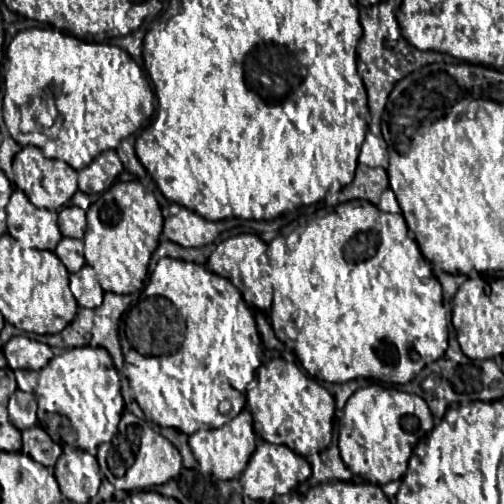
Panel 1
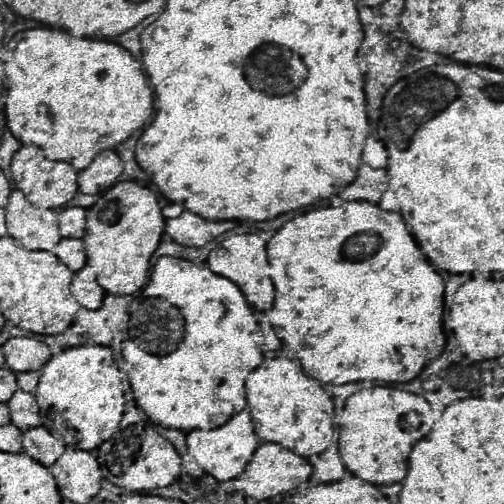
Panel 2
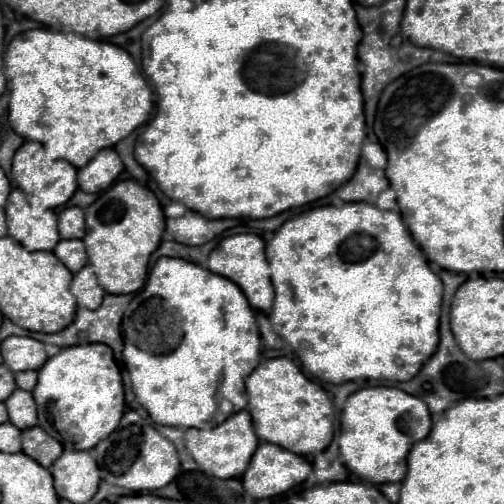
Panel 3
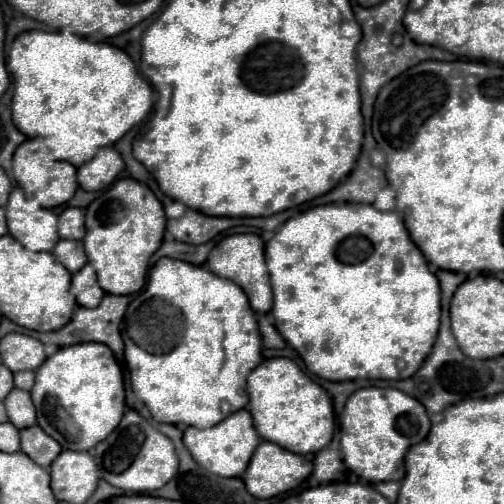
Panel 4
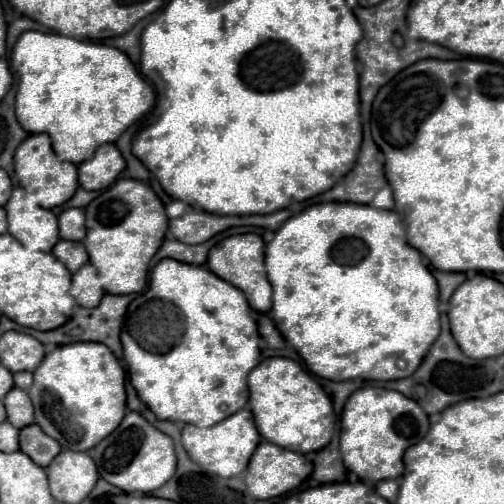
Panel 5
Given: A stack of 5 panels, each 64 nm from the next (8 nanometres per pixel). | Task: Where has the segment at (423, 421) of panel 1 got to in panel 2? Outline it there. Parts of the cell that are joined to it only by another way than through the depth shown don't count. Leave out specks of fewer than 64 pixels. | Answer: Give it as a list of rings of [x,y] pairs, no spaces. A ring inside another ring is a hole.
[[[392,386],[362,388],[354,392],[340,410],[340,458],[354,472],[354,476],[370,484],[380,486],[386,482],[402,482],[412,452],[410,442],[418,442],[428,436],[434,420],[434,410],[420,394],[412,394]]]

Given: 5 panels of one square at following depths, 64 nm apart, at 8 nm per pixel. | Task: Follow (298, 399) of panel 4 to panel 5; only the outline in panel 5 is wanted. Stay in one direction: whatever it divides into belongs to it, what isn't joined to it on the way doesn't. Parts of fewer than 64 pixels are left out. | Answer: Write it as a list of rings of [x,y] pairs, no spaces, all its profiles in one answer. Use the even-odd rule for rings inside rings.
[[[268,358],[258,364],[248,376],[248,390],[250,410],[264,440],[300,454],[316,452],[330,442],[334,432],[332,400],[292,358]]]

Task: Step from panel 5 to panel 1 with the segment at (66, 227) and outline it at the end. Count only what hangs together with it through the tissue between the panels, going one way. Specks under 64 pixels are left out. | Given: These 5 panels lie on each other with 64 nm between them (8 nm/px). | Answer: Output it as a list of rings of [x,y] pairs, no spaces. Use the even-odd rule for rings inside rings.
[[[64,206],[60,210],[60,230],[64,236],[82,238],[86,228],[86,212],[78,206]]]

